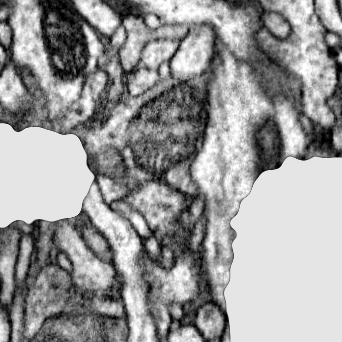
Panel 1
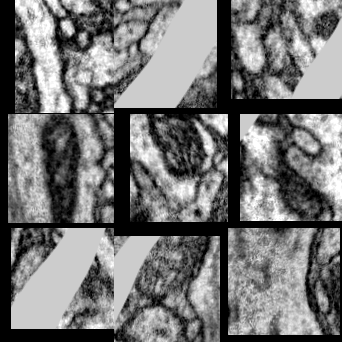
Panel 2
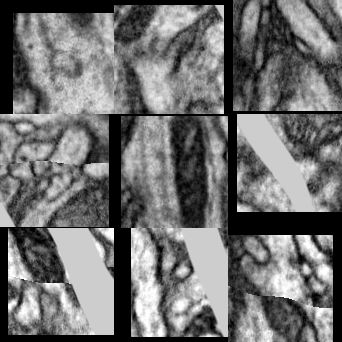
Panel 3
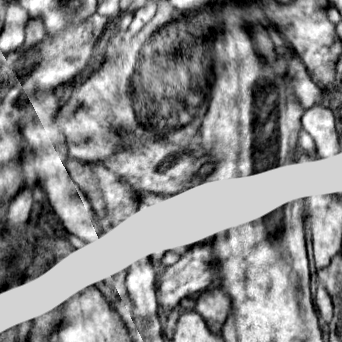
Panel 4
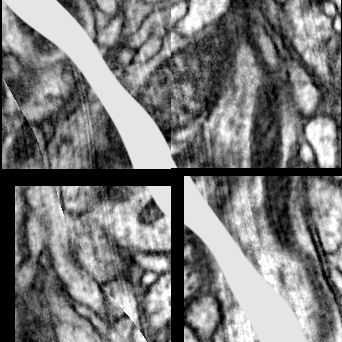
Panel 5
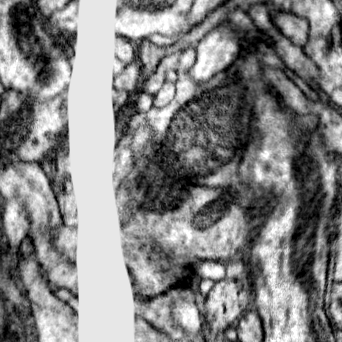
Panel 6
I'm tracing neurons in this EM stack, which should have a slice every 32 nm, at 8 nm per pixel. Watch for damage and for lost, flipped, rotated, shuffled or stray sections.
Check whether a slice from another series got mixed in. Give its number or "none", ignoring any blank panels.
none

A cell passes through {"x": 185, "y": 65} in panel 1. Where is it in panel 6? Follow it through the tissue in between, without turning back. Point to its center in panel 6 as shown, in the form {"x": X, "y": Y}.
{"x": 218, "y": 51}

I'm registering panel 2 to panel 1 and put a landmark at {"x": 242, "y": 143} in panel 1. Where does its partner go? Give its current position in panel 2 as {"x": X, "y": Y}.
{"x": 32, "y": 144}

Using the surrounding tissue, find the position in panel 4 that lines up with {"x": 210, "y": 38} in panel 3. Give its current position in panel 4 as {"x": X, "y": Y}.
{"x": 87, "y": 96}

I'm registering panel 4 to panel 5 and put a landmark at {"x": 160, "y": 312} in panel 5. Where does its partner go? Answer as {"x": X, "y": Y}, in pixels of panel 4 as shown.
{"x": 175, "y": 290}

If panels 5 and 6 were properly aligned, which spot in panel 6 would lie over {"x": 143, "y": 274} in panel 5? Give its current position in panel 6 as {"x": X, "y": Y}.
{"x": 201, "y": 281}

